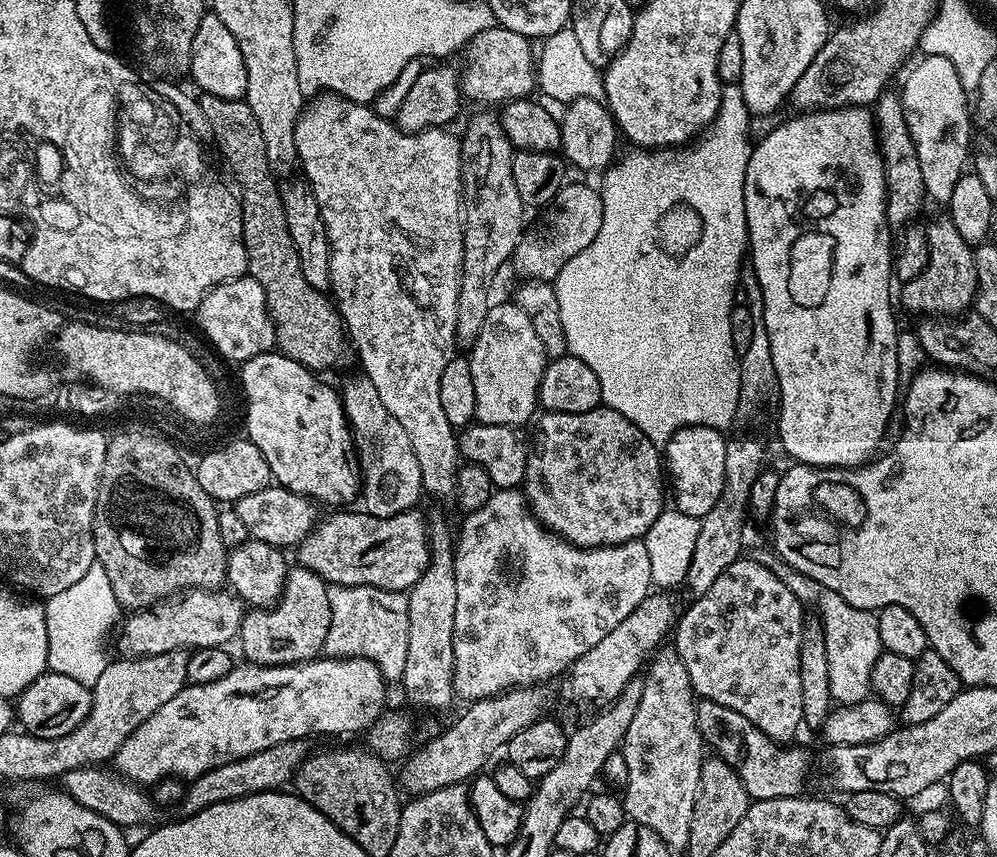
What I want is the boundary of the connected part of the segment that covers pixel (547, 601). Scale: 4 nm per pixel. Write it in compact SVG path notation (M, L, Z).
M502 488L493 491L490 502L482 506L482 510L474 510L463 517L464 525L458 528L456 545L456 561L454 562L454 578L458 582L458 602L454 606L454 686L453 693L460 696L464 702L473 700L485 700L491 696L499 696L500 693L510 688L525 688L527 684L544 684L551 676L559 672L567 673L572 664L586 650L598 646L618 622L630 618L640 603L649 596L654 588L654 556L647 543L631 540L625 544L615 544L605 548L579 548L570 541L562 539L548 528L544 527L536 515L532 512L528 500L523 491L515 488Z

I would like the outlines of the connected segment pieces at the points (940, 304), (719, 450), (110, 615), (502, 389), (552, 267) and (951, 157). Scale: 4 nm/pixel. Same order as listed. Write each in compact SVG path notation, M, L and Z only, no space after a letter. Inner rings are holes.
M941 218L941 220L936 220L931 225L927 225L926 231L928 233L928 265L926 270L922 270L922 274L918 274L918 278L910 278L909 280L903 281L901 290L898 292L898 300L904 303L904 308L908 312L917 312L917 317L920 318L939 318L942 316L958 316L967 313L969 309L973 307L976 298L976 271L974 270L974 248L973 245L966 242L966 238L962 238L962 234L958 234L958 230L954 230L954 222L947 218Z
M688 426L668 439L662 452L670 484L676 487L675 507L682 514L702 518L718 502L726 474L726 436L719 428Z
M92 564L90 570L74 582L74 586L47 597L43 605L48 643L47 671L64 674L89 686L96 684L98 678L102 678L102 670L106 670L110 662L104 643L108 635L110 640L122 616L118 598L114 598L114 586L110 586L110 578L106 578L106 570L102 570L100 564Z
M514 302L493 303L478 338L470 346L468 365L474 378L476 420L479 423L524 426L532 415L537 415L546 357L538 334L534 334L534 322L530 322L526 310Z
M568 182L541 216L544 217L540 224L533 228L531 225L520 237L510 264L516 267L517 274L524 280L552 282L574 254L582 254L582 250L598 238L598 230L602 230L602 198L593 185L591 188L588 184Z
M924 56L923 58L920 58L920 61L918 61L912 69L910 68L911 67L907 69L907 72L909 72L908 77L906 77L904 80L904 89L899 89L898 95L905 110L906 124L909 127L910 136L912 136L914 140L914 146L917 147L919 169L922 170L922 177L925 183L925 190L927 192L927 199L929 201L937 200L937 202L940 203L940 206L946 206L950 202L950 194L954 194L954 186L958 182L958 178L962 178L964 175L966 175L967 168L964 167L966 167L967 164L969 167L970 153L974 148L974 143L972 144L972 124L974 128L974 120L970 115L970 92L969 89L962 86L962 82L958 78L958 73L954 71L953 64L951 64L947 58L938 58L937 56Z

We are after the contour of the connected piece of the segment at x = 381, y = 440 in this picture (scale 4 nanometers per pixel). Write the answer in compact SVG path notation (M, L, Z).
M357 374L344 385L339 385L338 393L344 403L344 417L348 419L348 427L352 429L354 456L362 473L363 511L378 518L390 518L403 512L413 511L422 497L422 470L418 470L418 458L414 458L414 446L410 446L410 438L406 430L386 410L382 398L378 398L378 390L368 381L367 376Z

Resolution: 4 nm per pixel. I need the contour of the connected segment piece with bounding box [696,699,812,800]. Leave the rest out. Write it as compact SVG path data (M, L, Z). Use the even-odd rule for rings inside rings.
M701 699L697 703L696 721L705 745L729 764L738 778L742 778L742 784L752 800L790 798L805 791L804 783L812 772L812 756L806 749L781 746L762 734L750 718L742 718L738 710L730 710L730 706L722 706L713 700Z

